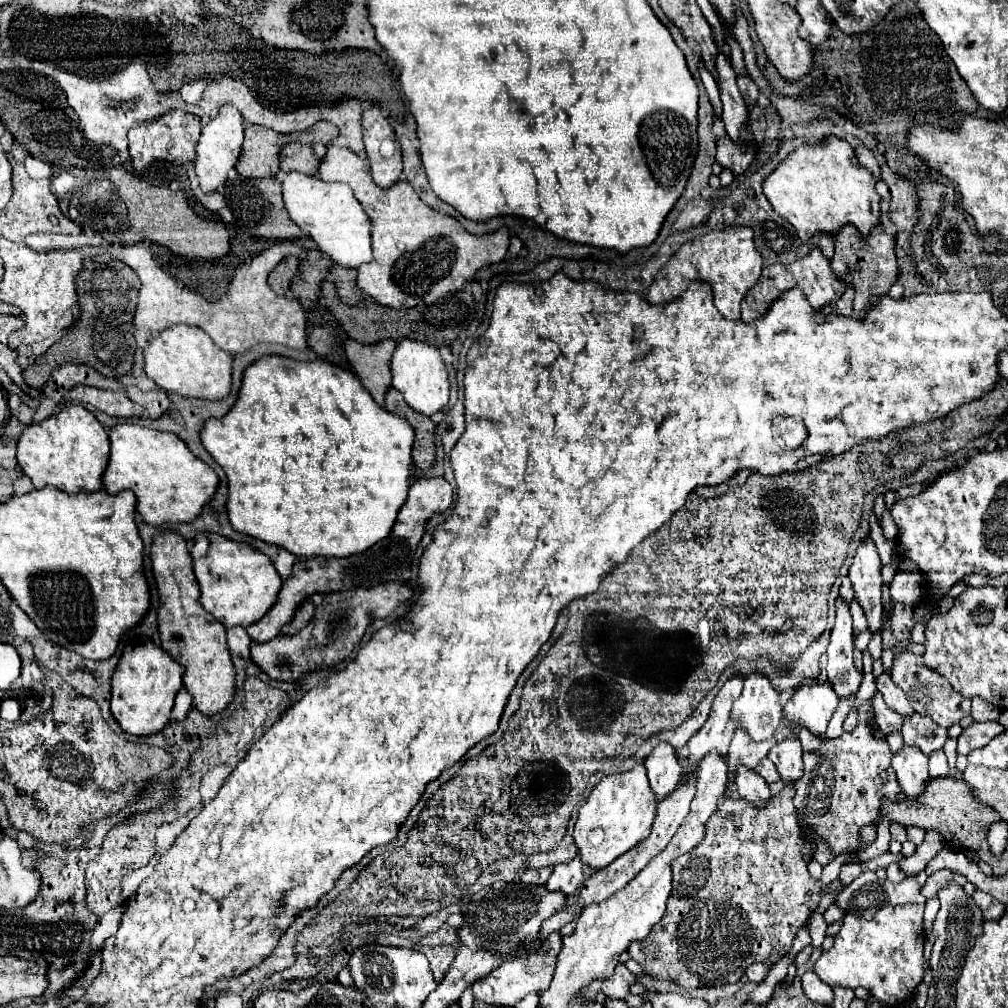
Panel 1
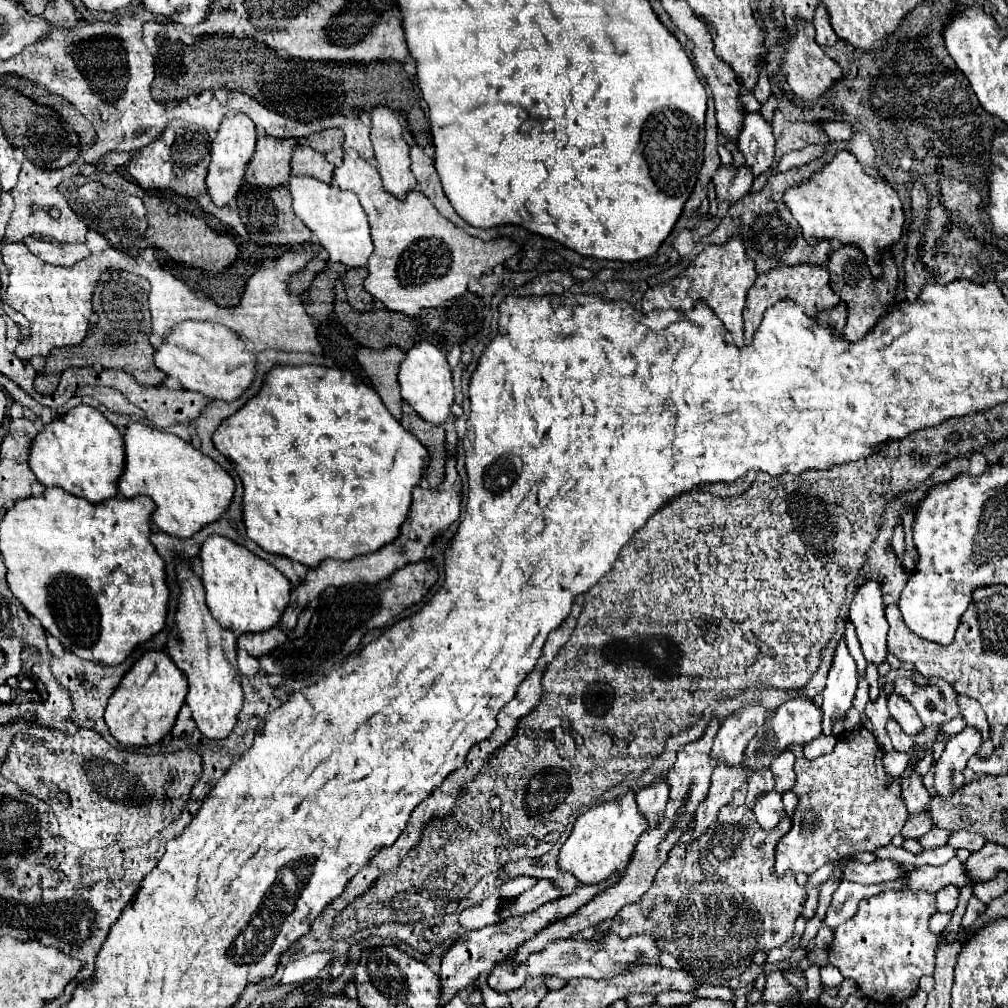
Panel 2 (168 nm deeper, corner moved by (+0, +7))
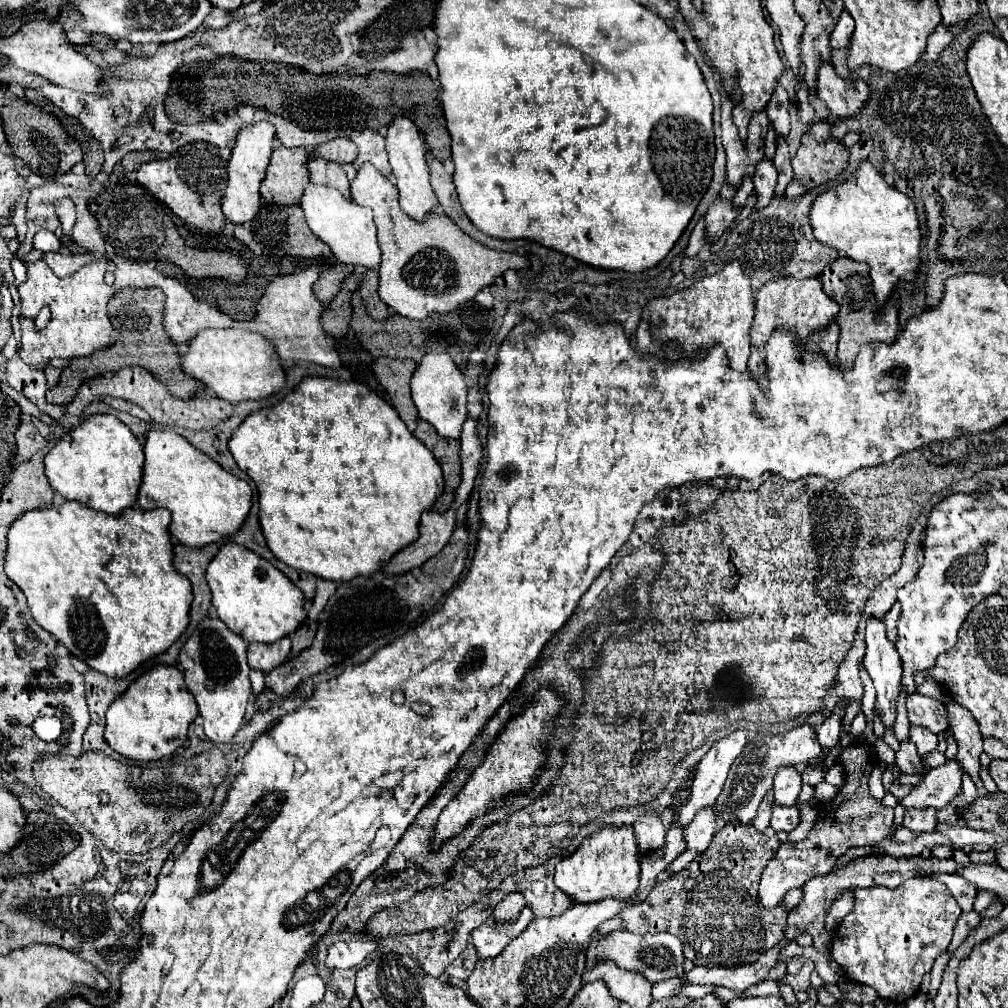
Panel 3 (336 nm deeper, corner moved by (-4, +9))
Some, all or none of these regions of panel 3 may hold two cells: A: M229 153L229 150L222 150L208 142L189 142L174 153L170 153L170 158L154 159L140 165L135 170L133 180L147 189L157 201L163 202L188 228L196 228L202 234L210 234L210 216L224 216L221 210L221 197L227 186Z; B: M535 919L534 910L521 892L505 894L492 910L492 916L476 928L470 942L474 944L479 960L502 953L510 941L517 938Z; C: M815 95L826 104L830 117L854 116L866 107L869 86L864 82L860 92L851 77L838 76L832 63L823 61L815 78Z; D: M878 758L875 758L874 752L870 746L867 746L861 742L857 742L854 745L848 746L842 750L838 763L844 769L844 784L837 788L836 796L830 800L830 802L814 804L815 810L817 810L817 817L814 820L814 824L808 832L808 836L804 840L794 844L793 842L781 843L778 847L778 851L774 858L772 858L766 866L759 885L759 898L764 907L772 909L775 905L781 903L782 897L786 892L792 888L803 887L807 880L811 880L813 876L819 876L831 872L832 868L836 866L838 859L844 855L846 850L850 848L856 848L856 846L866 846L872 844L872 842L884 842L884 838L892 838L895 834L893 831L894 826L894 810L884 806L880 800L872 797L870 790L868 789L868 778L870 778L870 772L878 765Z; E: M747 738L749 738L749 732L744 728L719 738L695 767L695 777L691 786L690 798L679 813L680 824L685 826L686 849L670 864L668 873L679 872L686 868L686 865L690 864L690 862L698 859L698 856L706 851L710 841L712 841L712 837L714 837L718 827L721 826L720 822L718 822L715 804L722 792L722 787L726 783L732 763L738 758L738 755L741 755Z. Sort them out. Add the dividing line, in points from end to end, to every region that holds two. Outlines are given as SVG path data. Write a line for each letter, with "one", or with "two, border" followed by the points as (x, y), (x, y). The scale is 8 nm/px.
A: one
B: two, border (527, 903), (521, 908), (517, 916), (509, 921), (499, 924), (492, 915)
C: one
D: one
E: two, border (714, 806), (703, 807), (685, 827)

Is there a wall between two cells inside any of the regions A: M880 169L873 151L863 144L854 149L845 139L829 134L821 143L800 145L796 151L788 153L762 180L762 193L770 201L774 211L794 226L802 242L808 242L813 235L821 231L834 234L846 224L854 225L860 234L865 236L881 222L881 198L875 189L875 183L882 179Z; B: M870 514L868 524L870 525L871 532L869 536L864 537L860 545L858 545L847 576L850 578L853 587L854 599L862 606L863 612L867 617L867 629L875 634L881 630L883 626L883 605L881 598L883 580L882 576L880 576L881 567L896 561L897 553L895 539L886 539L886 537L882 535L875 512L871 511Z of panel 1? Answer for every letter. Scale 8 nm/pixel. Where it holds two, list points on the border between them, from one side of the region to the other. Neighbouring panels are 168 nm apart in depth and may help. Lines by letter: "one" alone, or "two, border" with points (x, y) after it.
A: two, border (855, 149), (857, 160), (876, 182)
B: two, border (869, 535), (876, 547), (879, 562), (882, 565)

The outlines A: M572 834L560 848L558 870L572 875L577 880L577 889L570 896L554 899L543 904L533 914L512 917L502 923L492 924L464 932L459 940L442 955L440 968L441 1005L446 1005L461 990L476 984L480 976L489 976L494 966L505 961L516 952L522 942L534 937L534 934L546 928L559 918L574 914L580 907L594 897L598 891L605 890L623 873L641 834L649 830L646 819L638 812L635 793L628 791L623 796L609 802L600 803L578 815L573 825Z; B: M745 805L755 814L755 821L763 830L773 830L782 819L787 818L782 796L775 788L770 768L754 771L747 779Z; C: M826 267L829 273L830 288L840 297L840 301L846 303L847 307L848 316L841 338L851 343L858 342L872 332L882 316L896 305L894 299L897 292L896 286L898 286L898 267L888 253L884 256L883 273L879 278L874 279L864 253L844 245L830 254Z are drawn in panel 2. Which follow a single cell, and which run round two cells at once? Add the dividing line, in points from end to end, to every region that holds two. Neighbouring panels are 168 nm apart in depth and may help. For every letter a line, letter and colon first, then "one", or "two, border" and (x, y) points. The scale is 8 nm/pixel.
A: two, border (617, 875), (613, 874), (606, 881), (595, 885), (578, 884)
B: two, border (773, 791), (761, 794), (754, 802), (753, 810)
C: one

